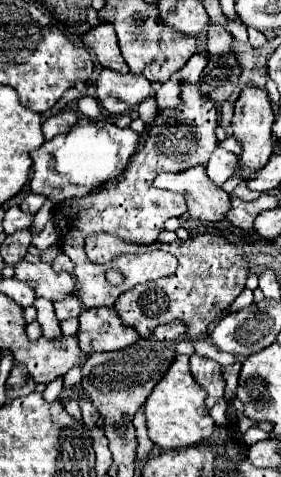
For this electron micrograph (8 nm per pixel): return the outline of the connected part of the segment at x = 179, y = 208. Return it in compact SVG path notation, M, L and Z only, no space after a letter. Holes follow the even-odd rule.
M183 84L179 98L181 98L179 106L157 112L155 120L151 122L151 130L143 148L131 158L125 170L125 176L117 186L103 188L95 194L89 194L79 200L71 200L53 210L53 220L55 220L55 226L59 228L59 246L75 262L73 276L77 280L77 290L81 294L79 298L85 304L85 308L113 306L115 300L119 298L119 294L109 294L109 282L105 278L107 270L101 270L101 266L91 264L87 260L83 250L85 236L95 232L109 232L127 242L153 244L159 232L165 230L165 222L169 218L181 218L187 212L185 194L157 190L153 188L153 178L161 172L181 172L193 166L207 166L209 154L217 148L215 128L219 120L217 120L215 104L209 102L201 94L199 86L195 84ZM153 204L169 204L169 208L153 206Z

